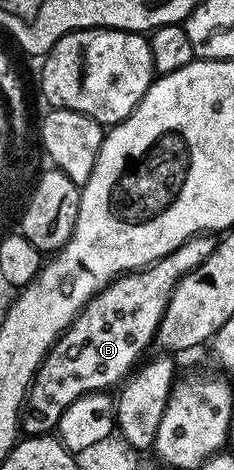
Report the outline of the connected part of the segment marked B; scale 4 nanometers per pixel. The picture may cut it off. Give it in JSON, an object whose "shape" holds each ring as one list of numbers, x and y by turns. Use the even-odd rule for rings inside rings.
{"shape":[[212,235,192,237,170,255,145,269,117,277,101,293,91,297,38,367,26,402,27,408,36,413,28,411,23,414,23,432,28,435,51,434,60,422,62,411,66,411,74,399,119,386,137,368,148,344,150,347,155,342,176,285,188,272,194,272,210,258,217,242]]}

